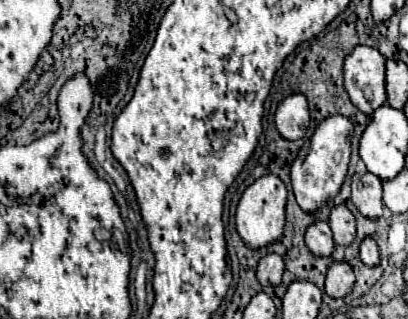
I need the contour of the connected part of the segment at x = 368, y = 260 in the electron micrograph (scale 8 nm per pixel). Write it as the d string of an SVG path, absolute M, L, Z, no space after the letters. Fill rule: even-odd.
M364 238L362 246L360 246L360 258L366 266L378 266L380 264L380 252L378 252L378 246L372 238Z

